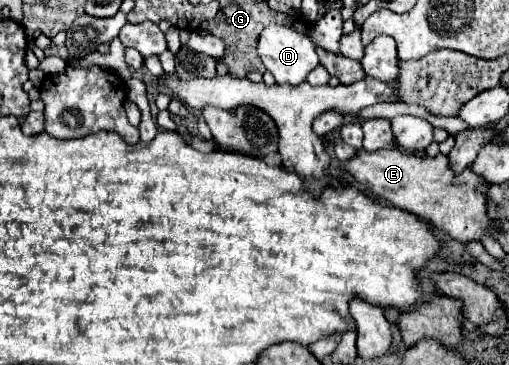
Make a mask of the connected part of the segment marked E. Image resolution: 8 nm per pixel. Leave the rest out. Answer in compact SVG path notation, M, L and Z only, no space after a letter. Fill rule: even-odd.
M396 148L376 152L358 150L354 158L340 162L340 168L344 168L356 182L364 184L376 198L426 220L434 230L444 232L452 240L468 242L480 240L480 236L490 236L490 220L486 218L484 202L488 182L468 168L462 174L454 176L444 154L438 154L434 158L418 158Z

